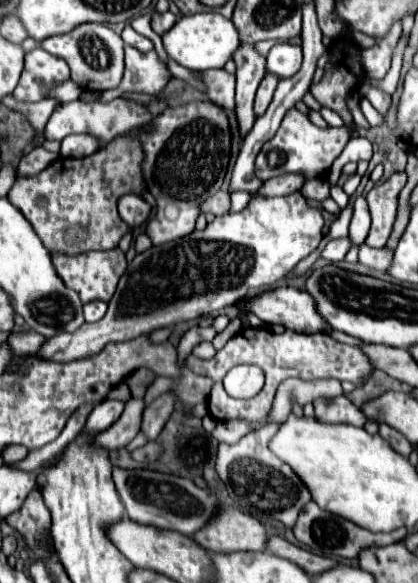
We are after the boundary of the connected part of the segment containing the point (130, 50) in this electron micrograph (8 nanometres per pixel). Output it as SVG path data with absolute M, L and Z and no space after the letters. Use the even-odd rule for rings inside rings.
M126 45L124 79L116 89L106 91L104 93L106 99L102 101L112 101L126 93L144 93L144 95L158 97L170 79L172 79L172 73L168 71L166 63L158 57L156 51L140 53L134 47Z

